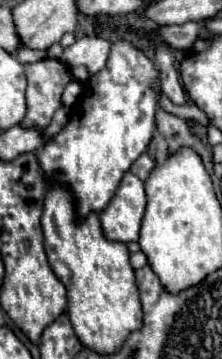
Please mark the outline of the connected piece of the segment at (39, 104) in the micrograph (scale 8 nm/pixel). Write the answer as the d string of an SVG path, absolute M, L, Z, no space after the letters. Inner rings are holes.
M44 58L42 62L34 62L26 68L28 88L28 114L22 120L22 126L38 126L44 128L50 124L52 114L60 108L60 96L64 86L72 80L72 72L60 60Z

